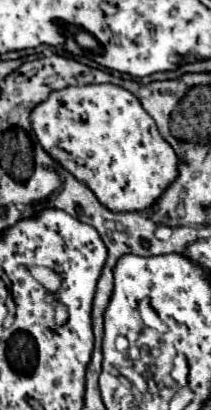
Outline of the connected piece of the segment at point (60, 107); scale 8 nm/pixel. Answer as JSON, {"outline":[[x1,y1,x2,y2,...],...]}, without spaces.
{"outline":[[114,84,66,86,50,92,32,114,30,124,40,146,58,160,74,178,86,178,86,166,98,150,126,150,130,158,150,166,150,178,166,178,166,170,178,170,180,158,160,136,152,116,140,106,138,98]]}

